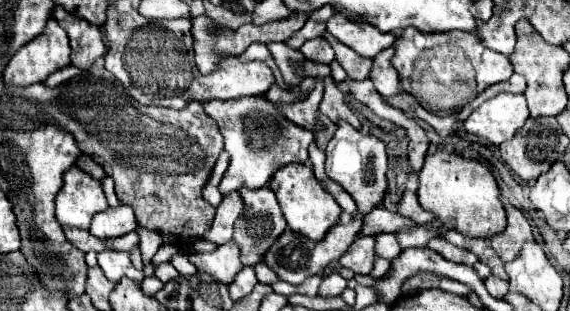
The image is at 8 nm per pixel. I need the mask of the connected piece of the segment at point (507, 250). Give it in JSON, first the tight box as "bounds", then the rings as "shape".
{"bounds":[489,205,533,263],"shape":[[[505,205],[505,211],[507,211],[507,227],[505,227],[505,231],[489,237],[489,243],[497,251],[501,261],[507,263],[507,261],[515,259],[523,241],[533,239],[533,231],[521,209],[513,207],[513,205]]]}

